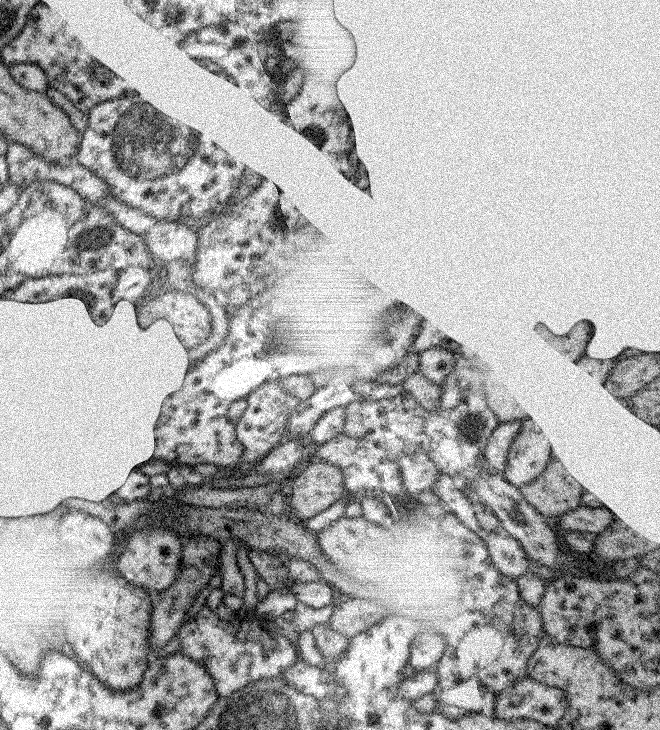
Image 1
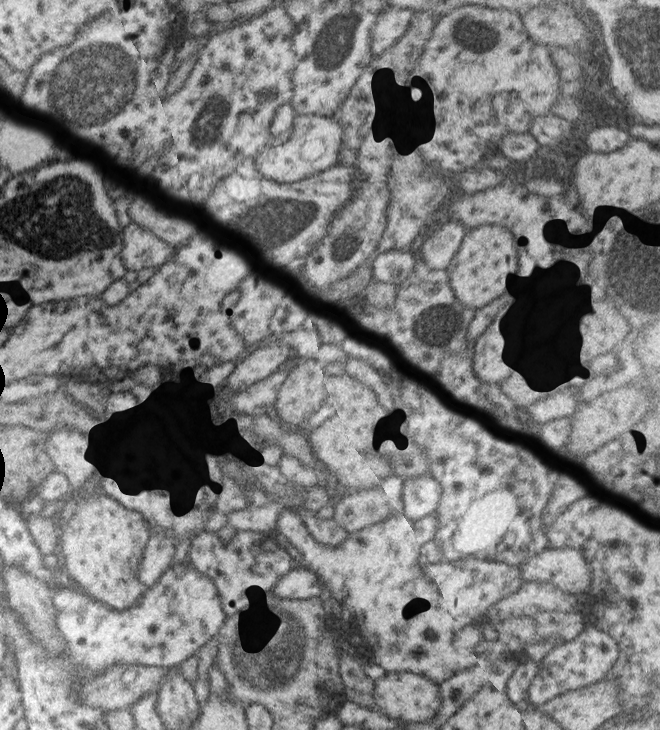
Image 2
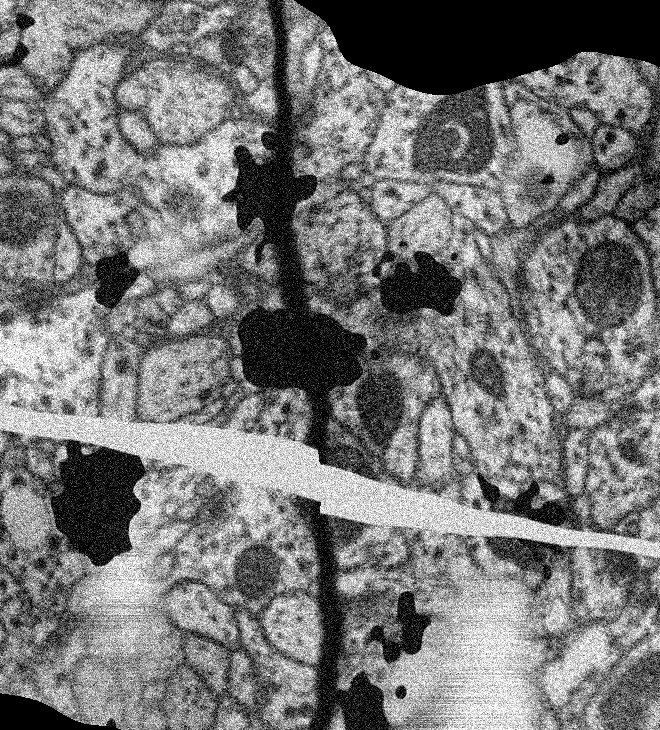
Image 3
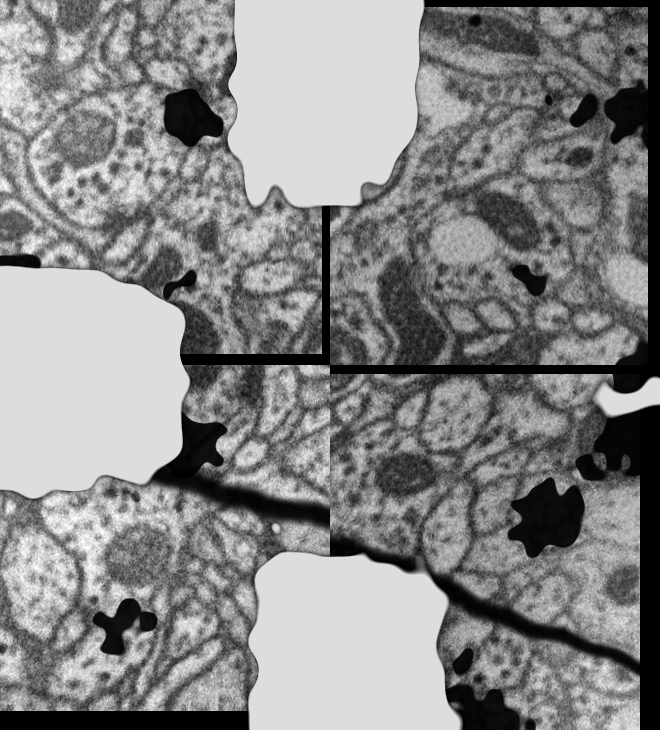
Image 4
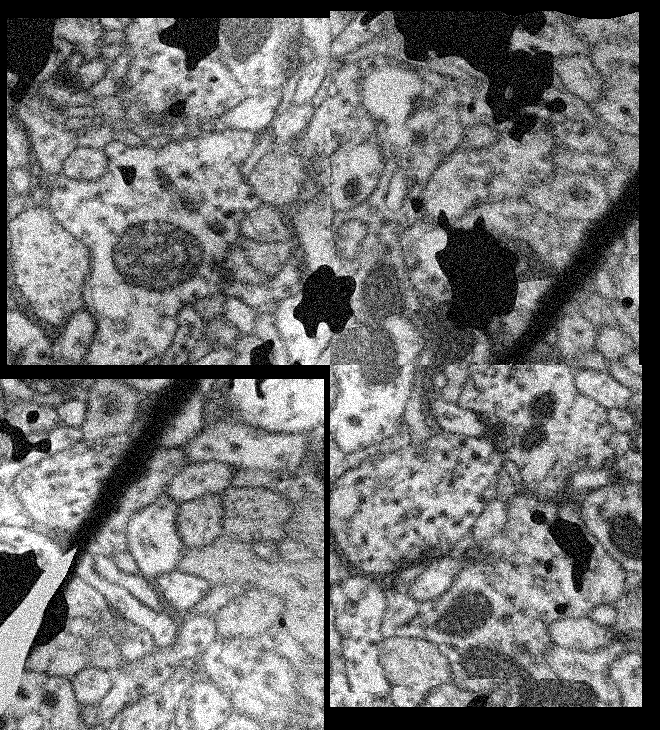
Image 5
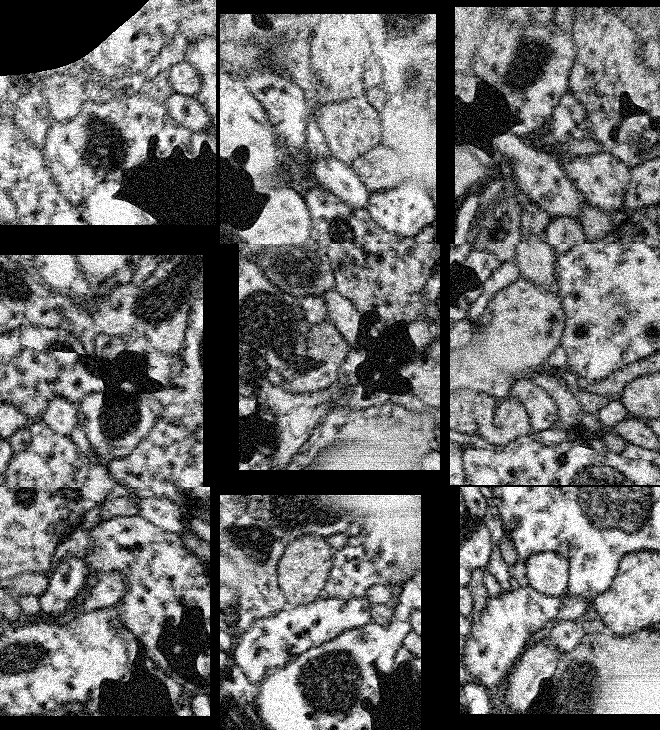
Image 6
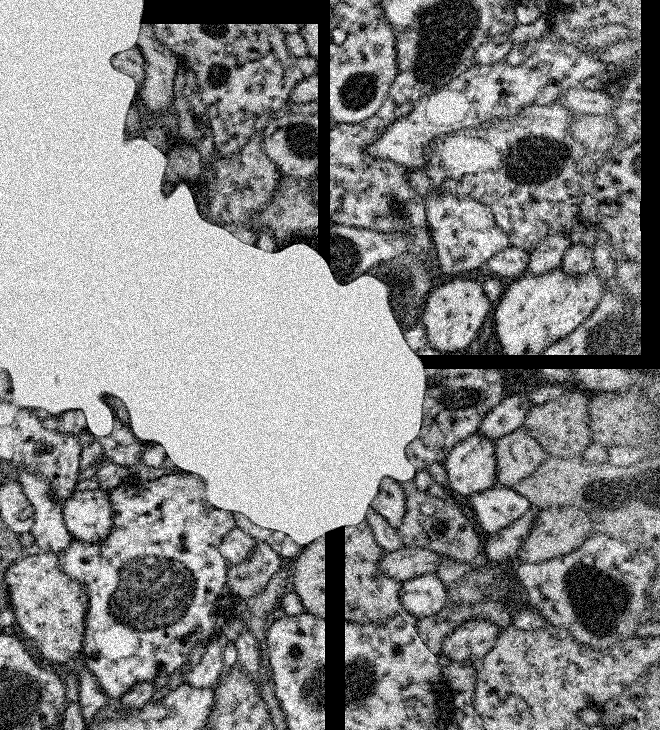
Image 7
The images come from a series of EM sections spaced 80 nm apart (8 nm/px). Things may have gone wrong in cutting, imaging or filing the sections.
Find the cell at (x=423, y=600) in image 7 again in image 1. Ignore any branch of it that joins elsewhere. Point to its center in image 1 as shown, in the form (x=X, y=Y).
(x=427, y=648)

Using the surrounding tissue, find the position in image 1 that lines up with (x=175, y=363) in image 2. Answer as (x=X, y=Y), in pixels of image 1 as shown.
(x=185, y=456)

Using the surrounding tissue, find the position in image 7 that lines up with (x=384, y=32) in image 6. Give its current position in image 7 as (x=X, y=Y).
(x=654, y=476)

